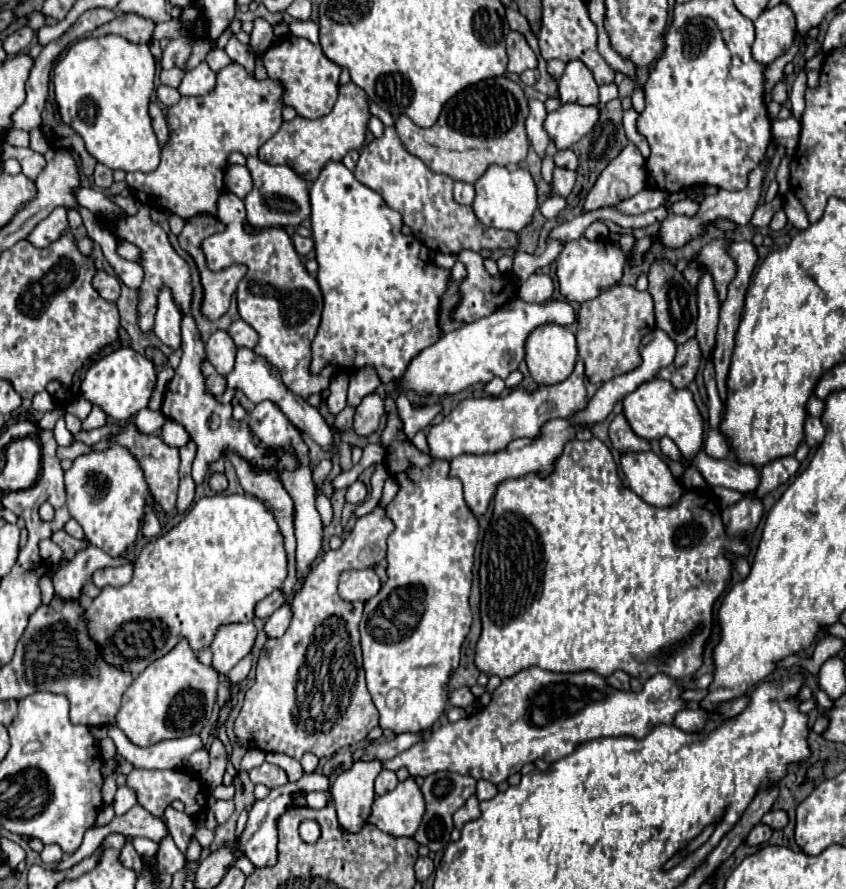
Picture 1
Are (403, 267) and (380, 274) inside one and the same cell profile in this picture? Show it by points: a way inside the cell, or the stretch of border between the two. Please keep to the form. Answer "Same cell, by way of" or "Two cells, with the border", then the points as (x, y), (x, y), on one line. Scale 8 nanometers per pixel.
Same cell, by way of (394, 276)

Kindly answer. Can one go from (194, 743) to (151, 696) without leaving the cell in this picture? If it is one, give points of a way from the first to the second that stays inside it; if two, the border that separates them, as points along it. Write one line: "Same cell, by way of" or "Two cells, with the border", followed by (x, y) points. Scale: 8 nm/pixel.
Two cells, with the border (115, 725), (119, 726), (134, 744), (143, 747), (152, 746), (152, 744), (162, 740), (183, 738), (184, 736), (194, 734), (199, 735)

